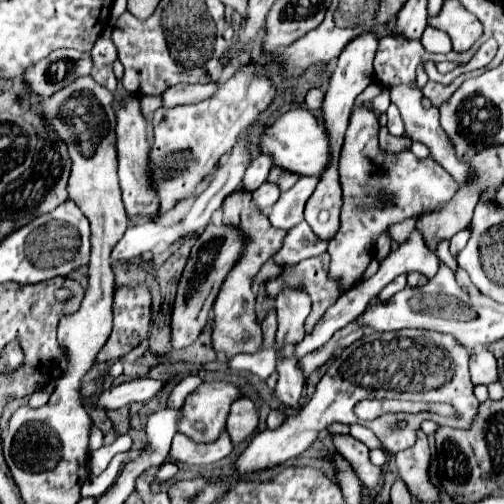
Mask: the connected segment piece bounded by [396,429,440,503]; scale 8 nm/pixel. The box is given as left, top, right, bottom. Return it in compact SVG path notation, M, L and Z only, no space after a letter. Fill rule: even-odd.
M424 431L416 433L416 443L400 453L396 453L398 475L406 481L412 497L420 503L438 503L438 489L428 481L430 467L430 447Z

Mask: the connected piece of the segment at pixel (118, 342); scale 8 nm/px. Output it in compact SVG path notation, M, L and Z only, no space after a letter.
M146 285L116 287L114 329L98 353L98 363L116 361L140 345L150 331L150 291Z

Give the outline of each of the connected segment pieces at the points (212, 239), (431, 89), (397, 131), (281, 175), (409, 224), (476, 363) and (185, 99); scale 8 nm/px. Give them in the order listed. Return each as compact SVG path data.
M222 223L208 225L204 233L198 237L198 241L192 247L186 269L182 273L182 279L178 283L178 295L172 311L172 349L182 349L196 341L196 337L200 335L202 327L208 321L208 313L220 291L222 281L232 269L232 263L236 263L236 259L242 253L242 245L244 245L244 233L240 233L234 227L226 227Z
M426 83L422 89L422 95L428 97L432 101L434 107L440 107L440 103L444 103L444 99L448 99L452 95L452 91L456 91L456 85L450 85L450 87L444 87L440 83Z
M390 103L386 115L388 115L388 131L392 135L404 135L404 121L402 121L400 111L398 111L398 107L394 103Z
M272 167L270 169L270 175L268 175L268 181L270 183L276 183L280 187L280 191L288 191L300 177L296 173L290 173L290 171L284 171L280 167Z
M416 217L414 219L406 219L402 223L396 223L394 227L390 227L390 237L402 245L406 239L410 239L410 233L414 231L414 225L416 225Z
M484 347L472 349L470 351L470 375L472 375L472 383L490 385L490 383L498 381L496 357Z
M180 83L164 91L164 107L176 107L176 105L190 105L190 103L200 103L208 99L210 95L216 93L218 83L206 83L206 85L188 85Z

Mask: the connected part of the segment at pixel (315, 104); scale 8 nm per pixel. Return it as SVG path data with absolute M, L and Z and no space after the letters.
M310 89L308 95L306 95L306 105L310 111L318 111L322 107L322 97L324 97L324 91L322 89Z

